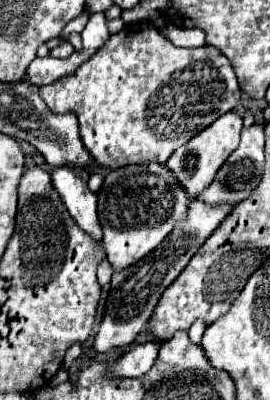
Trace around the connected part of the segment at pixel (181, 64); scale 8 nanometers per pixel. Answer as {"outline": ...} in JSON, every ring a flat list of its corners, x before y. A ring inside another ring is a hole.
{"outline":[[146,24,122,28,88,62,78,66,74,74,40,88,40,96,52,112,74,112,78,116,84,146,100,166,110,170,128,164,164,164,184,142,208,128,222,114,232,112,240,104,240,94,236,74,218,48,176,48,164,34]]}

